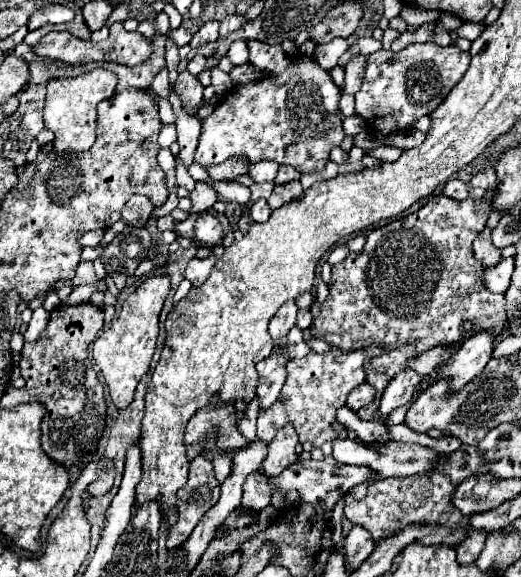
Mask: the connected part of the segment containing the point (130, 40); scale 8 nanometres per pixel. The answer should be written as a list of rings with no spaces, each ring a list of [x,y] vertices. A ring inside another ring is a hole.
[[[115,22],[109,28],[109,38],[103,42],[83,42],[75,36],[71,36],[69,32],[49,32],[47,36],[41,38],[41,42],[37,46],[33,46],[33,52],[45,58],[53,58],[53,60],[61,60],[65,64],[85,64],[85,62],[115,62],[115,64],[123,64],[123,66],[137,66],[143,64],[151,52],[153,52],[153,42],[149,38],[145,38],[139,32],[127,32],[121,22]]]

